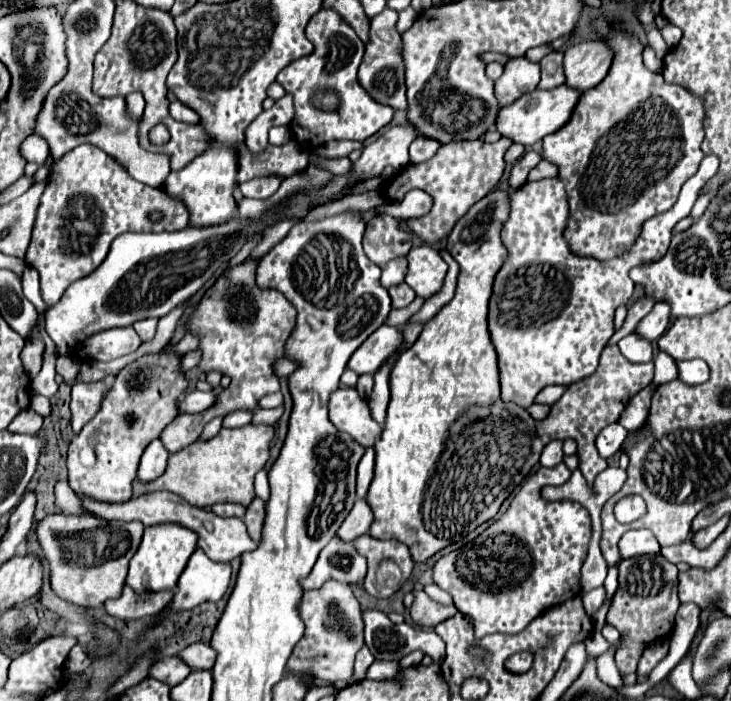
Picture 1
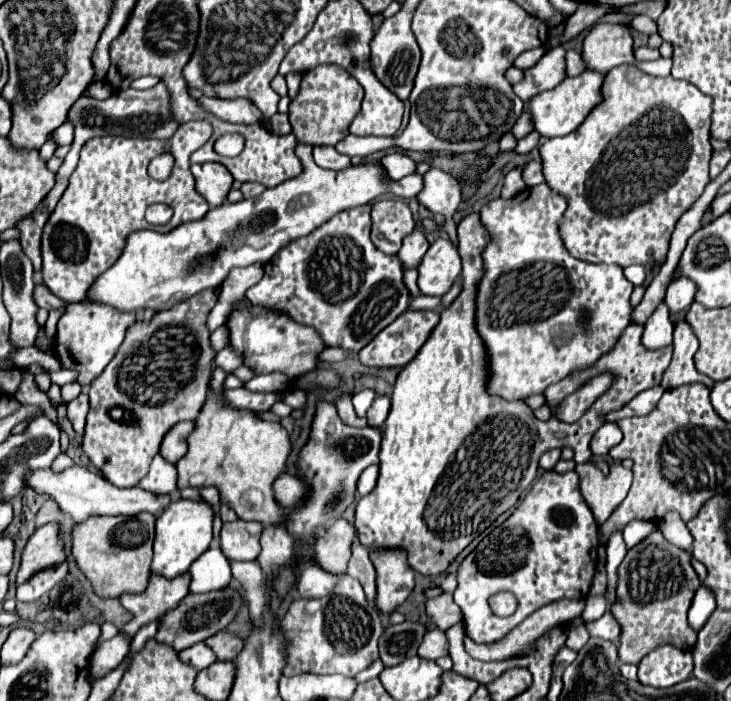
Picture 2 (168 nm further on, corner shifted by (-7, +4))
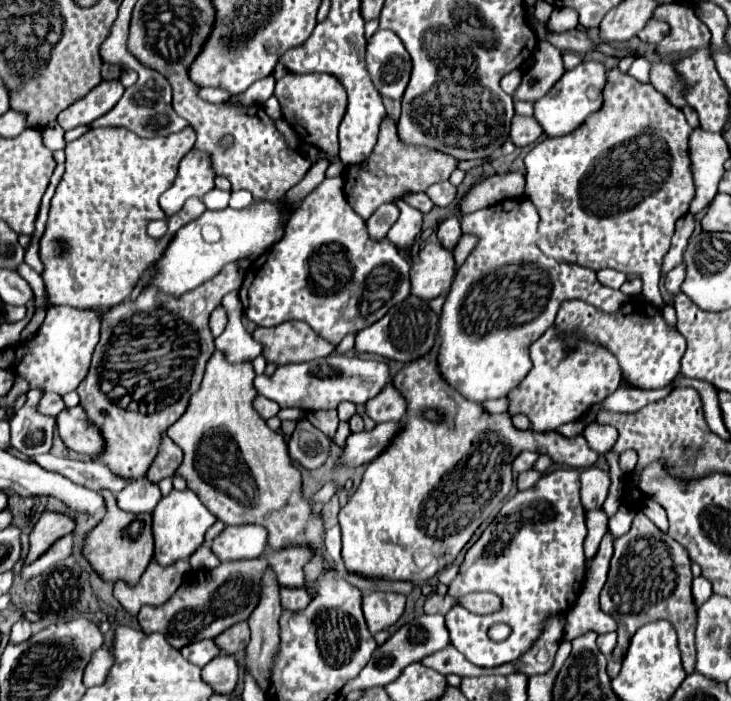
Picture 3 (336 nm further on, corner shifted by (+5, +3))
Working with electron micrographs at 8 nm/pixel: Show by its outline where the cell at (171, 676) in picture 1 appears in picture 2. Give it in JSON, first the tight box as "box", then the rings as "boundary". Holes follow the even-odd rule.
{"box":[178,643,216,671],"boundary":[[[196,643],[196,645],[180,651],[178,657],[180,657],[182,663],[188,663],[192,667],[198,667],[198,671],[200,669],[206,669],[208,665],[212,665],[216,661],[216,655],[204,643]]]}

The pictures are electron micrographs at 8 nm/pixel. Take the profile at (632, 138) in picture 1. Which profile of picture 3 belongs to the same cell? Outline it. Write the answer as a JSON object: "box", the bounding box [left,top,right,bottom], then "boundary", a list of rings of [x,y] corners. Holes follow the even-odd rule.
{"box":[524,68,694,308],"boundary":[[[612,68],[608,72],[602,108],[588,116],[586,124],[574,132],[562,138],[546,138],[536,144],[524,158],[524,196],[532,200],[540,214],[538,248],[558,262],[586,266],[594,272],[614,268],[624,274],[636,274],[644,282],[642,296],[656,308],[664,308],[658,290],[662,260],[670,250],[676,220],[688,212],[688,204],[694,198],[694,180],[688,156],[690,132],[692,128],[682,110],[670,106],[652,84],[640,84],[630,74]]]}

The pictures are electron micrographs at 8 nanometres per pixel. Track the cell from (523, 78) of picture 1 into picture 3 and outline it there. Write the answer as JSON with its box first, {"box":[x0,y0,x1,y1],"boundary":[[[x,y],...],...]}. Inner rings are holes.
{"box":[514,42,566,102],"boundary":[[[538,42],[538,48],[534,50],[534,58],[536,64],[524,72],[522,84],[518,86],[514,100],[536,102],[544,98],[566,72],[560,50],[550,42]]]}

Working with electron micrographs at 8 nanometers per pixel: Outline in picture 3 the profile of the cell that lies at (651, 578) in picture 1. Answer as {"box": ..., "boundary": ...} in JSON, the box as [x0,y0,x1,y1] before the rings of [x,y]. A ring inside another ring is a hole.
{"box":[600,512,696,674],"boundary":[[[642,512],[636,514],[632,528],[614,540],[614,556],[610,562],[608,580],[600,592],[600,608],[618,622],[618,644],[612,660],[622,660],[634,632],[654,620],[668,620],[674,624],[680,640],[680,652],[686,674],[696,668],[696,604],[692,600],[692,572],[690,558],[682,544],[674,542],[666,532],[660,532]]]}

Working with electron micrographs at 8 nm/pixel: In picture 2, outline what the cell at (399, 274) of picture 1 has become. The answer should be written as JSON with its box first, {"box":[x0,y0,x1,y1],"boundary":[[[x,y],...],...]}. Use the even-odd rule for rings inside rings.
{"box":[398,229,428,269],"boundary":[[[414,229],[412,235],[404,237],[402,249],[398,251],[398,259],[402,261],[404,269],[412,269],[412,267],[420,265],[426,249],[428,249],[428,241],[426,241],[424,233],[418,231],[418,229]]]}

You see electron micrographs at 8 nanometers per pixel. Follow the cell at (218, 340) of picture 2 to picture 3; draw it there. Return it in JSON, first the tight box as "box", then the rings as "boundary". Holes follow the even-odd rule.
{"box":[210,306,228,336],"boundary":[[[218,306],[218,308],[212,312],[212,316],[210,316],[212,334],[214,334],[214,336],[220,336],[220,332],[224,332],[224,328],[226,328],[226,322],[228,322],[226,310],[224,310],[224,306]]]}

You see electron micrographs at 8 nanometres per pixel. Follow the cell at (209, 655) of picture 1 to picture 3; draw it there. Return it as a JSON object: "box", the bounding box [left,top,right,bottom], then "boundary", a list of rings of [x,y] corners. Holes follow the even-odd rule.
{"box":[216,622,250,654],"boundary":[[[240,622],[232,628],[228,628],[226,632],[222,632],[220,636],[216,636],[216,644],[224,654],[238,654],[246,648],[250,640],[250,628],[246,622]]]}

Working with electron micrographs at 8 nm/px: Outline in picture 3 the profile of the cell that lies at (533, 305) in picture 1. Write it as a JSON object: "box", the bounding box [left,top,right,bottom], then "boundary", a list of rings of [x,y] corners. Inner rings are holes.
{"box":[438,198,626,402],"boundary":[[[526,198],[504,200],[492,208],[472,212],[462,218],[462,232],[476,234],[480,238],[478,246],[458,268],[452,290],[446,298],[442,316],[440,316],[440,350],[438,350],[438,370],[444,380],[458,390],[466,400],[484,402],[506,396],[512,388],[524,380],[530,372],[532,362],[528,358],[528,348],[532,340],[538,340],[552,324],[558,314],[558,308],[566,300],[586,300],[602,312],[616,312],[622,306],[626,296],[620,290],[602,286],[596,280],[596,272],[572,266],[566,262],[556,262],[540,252],[536,246],[538,240],[538,210]]]}

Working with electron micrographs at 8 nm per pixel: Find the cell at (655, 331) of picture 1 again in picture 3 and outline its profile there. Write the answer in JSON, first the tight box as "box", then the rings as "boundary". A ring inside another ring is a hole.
{"box":[666,264,686,296],"boundary":[[[678,264],[676,268],[672,268],[672,270],[668,272],[668,276],[666,276],[666,288],[668,288],[668,292],[670,292],[672,296],[676,296],[676,294],[680,292],[680,286],[682,286],[684,278],[686,278],[686,268],[684,268],[684,264]]]}

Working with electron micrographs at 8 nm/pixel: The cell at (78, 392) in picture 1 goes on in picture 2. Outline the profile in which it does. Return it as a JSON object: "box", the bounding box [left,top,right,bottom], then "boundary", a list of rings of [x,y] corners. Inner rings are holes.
{"box":[68,391,88,433],"boundary":[[[82,391],[74,401],[68,403],[68,419],[72,421],[76,433],[84,431],[86,415],[88,415],[88,395]]]}

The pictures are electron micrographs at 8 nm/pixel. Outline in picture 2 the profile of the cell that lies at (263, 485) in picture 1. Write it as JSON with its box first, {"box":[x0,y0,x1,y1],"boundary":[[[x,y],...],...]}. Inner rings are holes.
{"box":[274,473,306,509],"boundary":[[[290,473],[278,475],[276,481],[274,481],[274,497],[276,497],[276,501],[280,503],[282,509],[294,507],[302,499],[304,493],[306,493],[304,483]]]}

